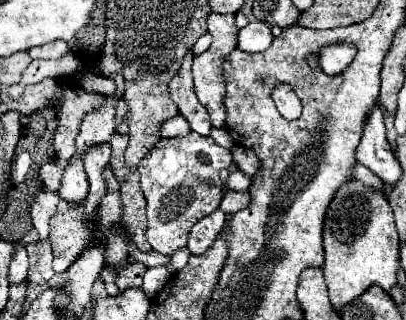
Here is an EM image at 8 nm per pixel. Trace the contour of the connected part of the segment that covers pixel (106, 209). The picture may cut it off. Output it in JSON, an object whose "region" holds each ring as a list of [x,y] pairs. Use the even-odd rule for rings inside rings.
{"region":[[[106,166],[104,168],[104,180],[108,182],[106,194],[100,200],[100,206],[96,208],[96,214],[92,220],[84,218],[84,200],[82,202],[70,202],[66,212],[56,212],[50,218],[50,240],[52,240],[52,248],[54,248],[54,270],[56,272],[66,272],[84,250],[88,250],[94,244],[102,244],[102,248],[106,250],[106,236],[112,232],[112,226],[118,228],[122,226],[122,202],[120,202],[120,186],[116,176],[112,174],[112,168]]]}

